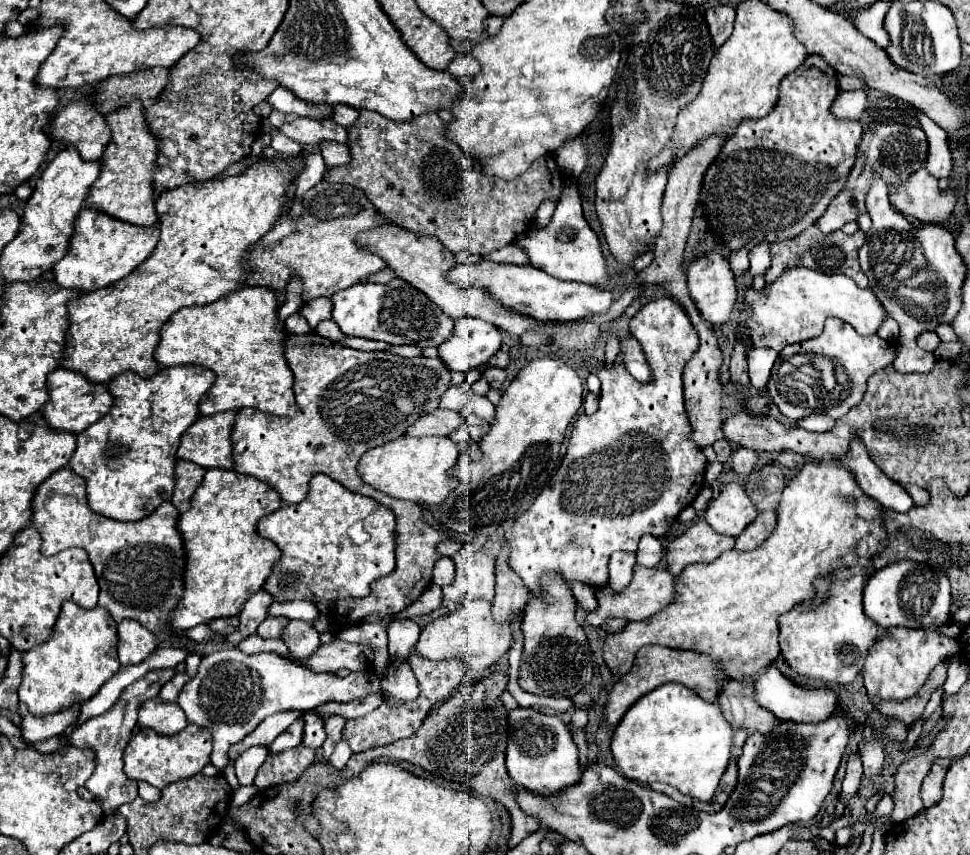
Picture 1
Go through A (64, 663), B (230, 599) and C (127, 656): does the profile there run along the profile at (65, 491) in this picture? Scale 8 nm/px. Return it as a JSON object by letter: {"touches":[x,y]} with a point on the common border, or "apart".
{"A":{"touches":[108,612]},"B":{"touches":[184,573]},"C":{"touches":[142,625]}}

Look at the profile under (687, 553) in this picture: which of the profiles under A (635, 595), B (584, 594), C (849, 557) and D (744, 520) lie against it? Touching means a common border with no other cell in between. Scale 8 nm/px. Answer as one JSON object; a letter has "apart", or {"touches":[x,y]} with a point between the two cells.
{"A":{"touches":[668,571]},"B":"apart","C":{"touches":[704,562]},"D":{"touches":[716,530]}}

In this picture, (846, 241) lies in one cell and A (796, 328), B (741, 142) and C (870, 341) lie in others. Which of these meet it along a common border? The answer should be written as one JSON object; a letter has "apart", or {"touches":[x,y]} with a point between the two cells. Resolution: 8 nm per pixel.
{"A":{"touches":[822,271]},"B":{"touches":[794,236]},"C":"apart"}

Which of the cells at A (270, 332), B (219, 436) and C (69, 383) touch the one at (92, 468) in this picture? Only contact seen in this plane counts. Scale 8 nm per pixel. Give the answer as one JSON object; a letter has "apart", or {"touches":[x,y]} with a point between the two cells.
{"A":{"touches":[199,366]},"B":{"touches":[181,437]},"C":{"touches":[104,414]}}

